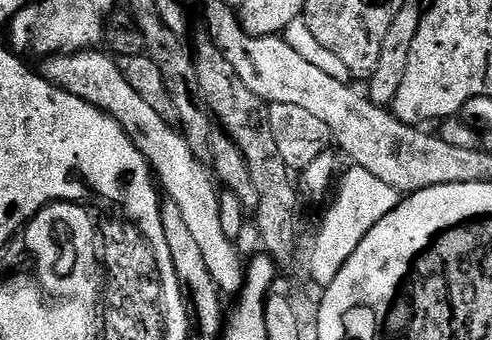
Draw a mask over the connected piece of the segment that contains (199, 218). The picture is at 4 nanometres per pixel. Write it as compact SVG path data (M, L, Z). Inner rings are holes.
M93 48L81 49L78 53L56 53L52 57L45 58L41 65L40 72L46 80L64 91L76 95L76 99L84 99L84 103L92 103L92 107L104 111L109 117L116 119L116 123L120 123L122 130L130 136L130 141L146 157L146 162L150 164L161 192L172 203L176 203L176 207L180 207L180 211L184 214L184 223L190 228L192 236L196 238L200 252L204 255L204 263L207 265L219 293L223 295L241 293L242 284L246 281L244 258L238 253L235 242L224 235L224 230L220 225L219 186L212 180L211 174L203 162L192 153L192 149L186 144L181 132L175 126L164 123L164 119L160 119L160 115L156 115L156 111L140 96L140 91L136 91L129 85L128 79L124 79L124 71L120 71L117 60L109 52Z

